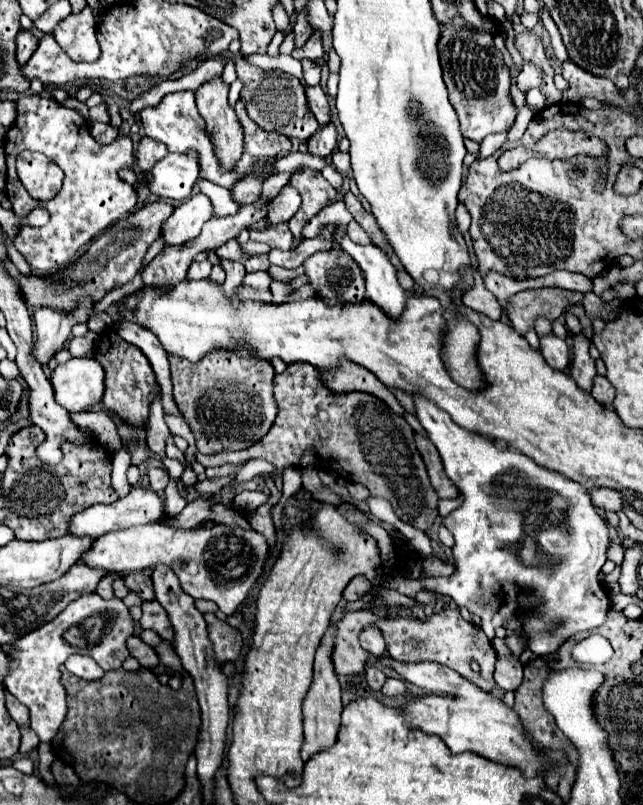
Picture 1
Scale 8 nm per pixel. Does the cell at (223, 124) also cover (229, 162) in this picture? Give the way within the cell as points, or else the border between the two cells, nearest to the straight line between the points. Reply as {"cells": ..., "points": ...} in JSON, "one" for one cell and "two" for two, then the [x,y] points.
{"cells":"one","points":[[223,145]]}

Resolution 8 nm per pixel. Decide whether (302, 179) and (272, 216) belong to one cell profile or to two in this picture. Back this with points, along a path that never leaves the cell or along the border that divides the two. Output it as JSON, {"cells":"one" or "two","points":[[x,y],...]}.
{"cells":"two","points":[[287,185],[291,185],[293,188],[295,188],[295,190],[299,192],[302,198],[302,204],[299,208],[299,211],[289,220],[289,223]]}

